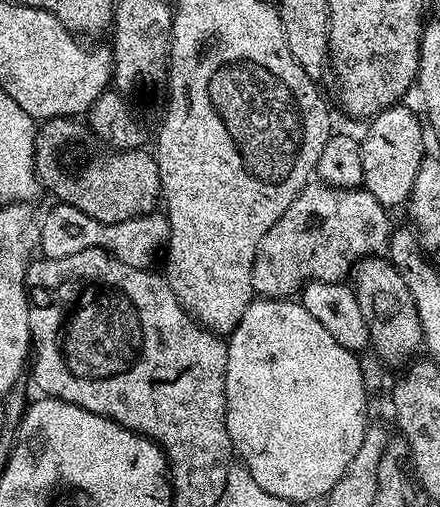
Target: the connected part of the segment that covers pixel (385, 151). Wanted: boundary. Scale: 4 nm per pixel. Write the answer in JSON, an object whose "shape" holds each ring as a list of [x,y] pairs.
{"shape":[[[402,103],[391,105],[390,108],[382,110],[373,117],[366,129],[366,134],[361,134],[360,164],[364,166],[364,175],[362,176],[362,185],[380,203],[387,207],[393,205],[405,206],[410,198],[410,192],[416,180],[416,171],[419,170],[420,161],[424,155],[424,131],[422,130],[424,121],[417,112],[407,109]]]}

